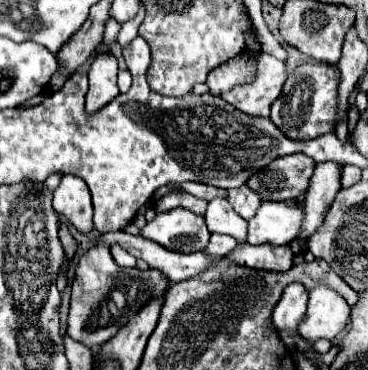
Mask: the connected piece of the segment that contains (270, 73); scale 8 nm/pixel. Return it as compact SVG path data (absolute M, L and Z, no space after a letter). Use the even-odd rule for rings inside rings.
M260 54L256 82L248 86L236 86L236 90L222 94L222 98L246 114L266 118L270 104L278 98L284 86L284 78L286 78L284 62L270 54Z

